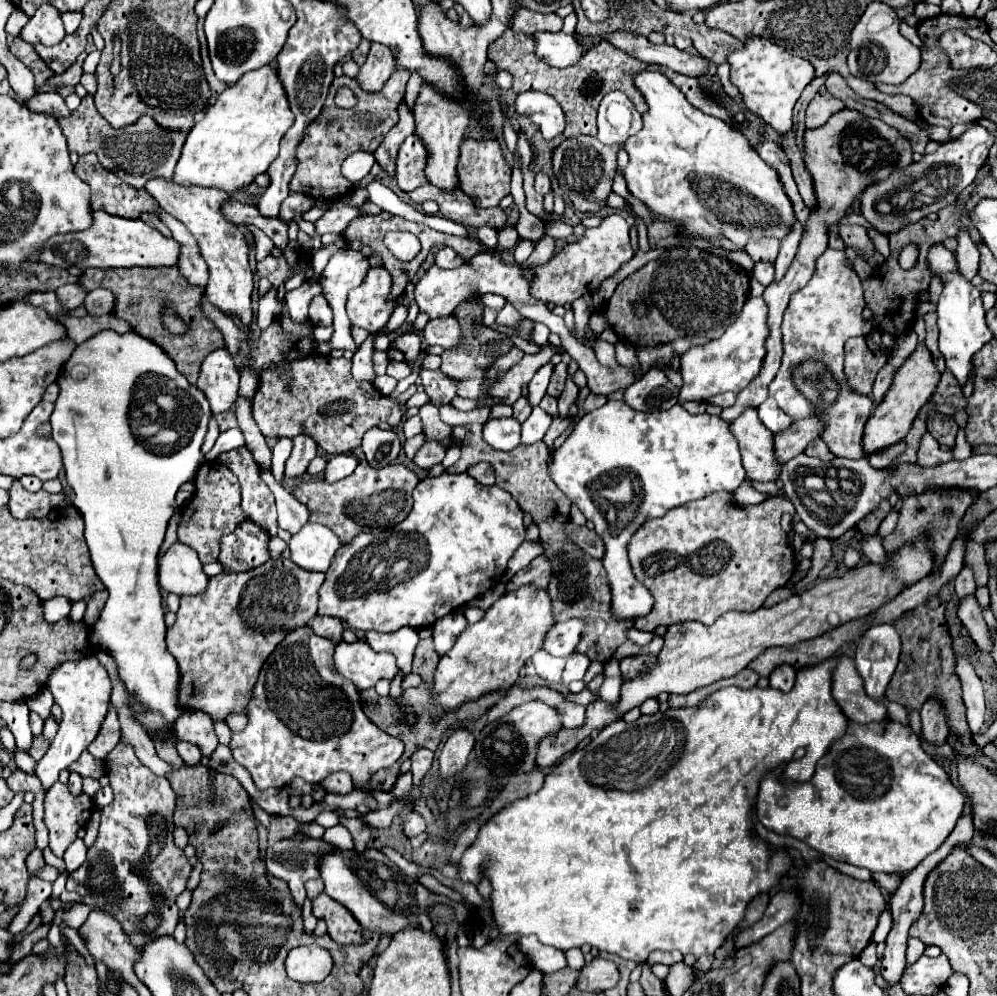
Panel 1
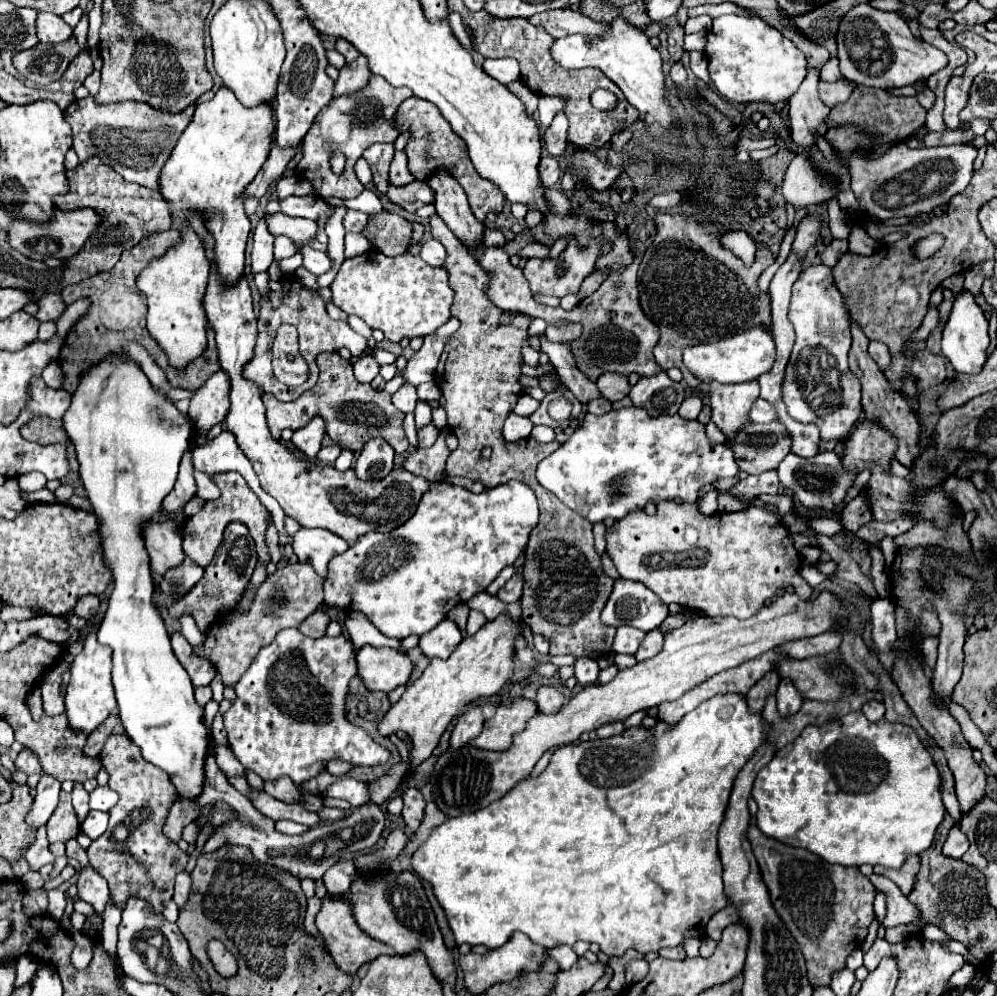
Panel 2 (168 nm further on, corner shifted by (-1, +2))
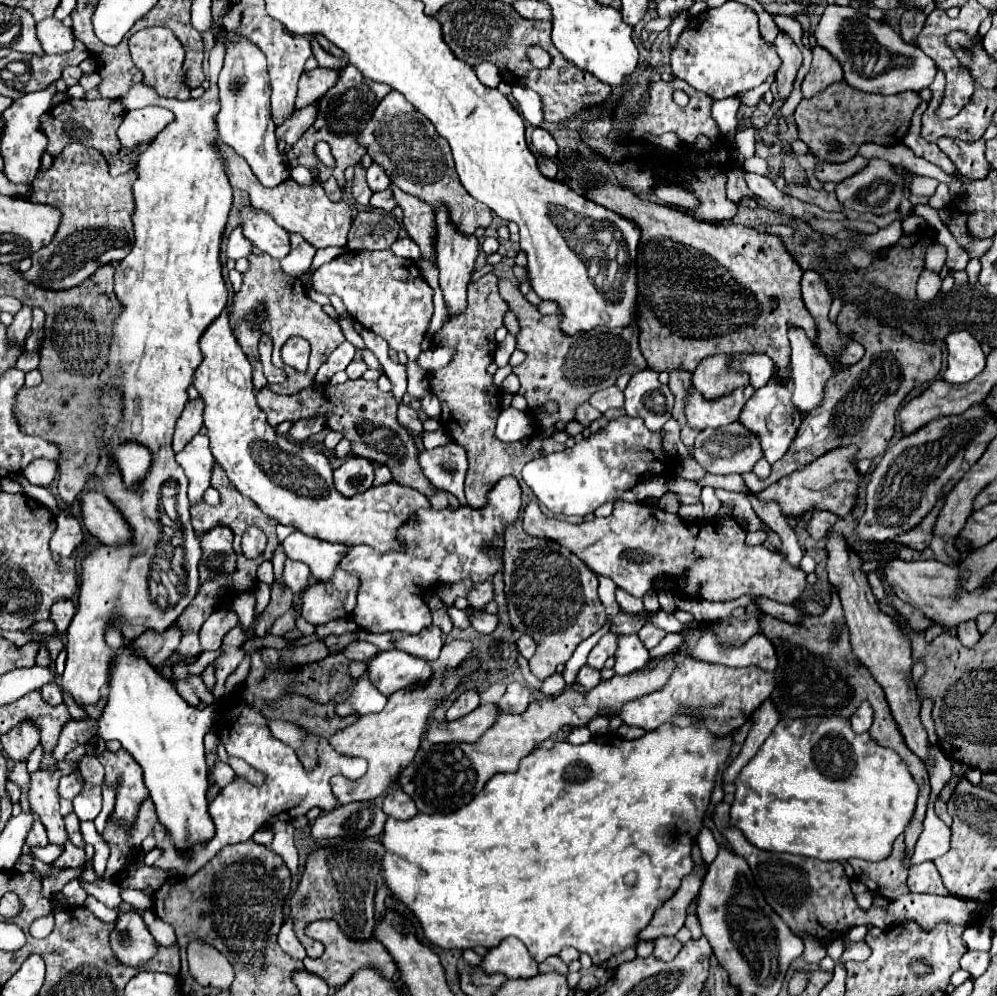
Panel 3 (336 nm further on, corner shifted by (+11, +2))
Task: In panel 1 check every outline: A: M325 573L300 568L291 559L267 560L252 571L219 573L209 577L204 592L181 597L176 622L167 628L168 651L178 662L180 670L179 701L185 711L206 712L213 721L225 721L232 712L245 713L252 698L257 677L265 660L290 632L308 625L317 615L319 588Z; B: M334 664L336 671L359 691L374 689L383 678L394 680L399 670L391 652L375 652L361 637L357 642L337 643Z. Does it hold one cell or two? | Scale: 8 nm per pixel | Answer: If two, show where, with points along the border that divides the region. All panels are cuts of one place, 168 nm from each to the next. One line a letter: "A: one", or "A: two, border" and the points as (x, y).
A: one
B: one

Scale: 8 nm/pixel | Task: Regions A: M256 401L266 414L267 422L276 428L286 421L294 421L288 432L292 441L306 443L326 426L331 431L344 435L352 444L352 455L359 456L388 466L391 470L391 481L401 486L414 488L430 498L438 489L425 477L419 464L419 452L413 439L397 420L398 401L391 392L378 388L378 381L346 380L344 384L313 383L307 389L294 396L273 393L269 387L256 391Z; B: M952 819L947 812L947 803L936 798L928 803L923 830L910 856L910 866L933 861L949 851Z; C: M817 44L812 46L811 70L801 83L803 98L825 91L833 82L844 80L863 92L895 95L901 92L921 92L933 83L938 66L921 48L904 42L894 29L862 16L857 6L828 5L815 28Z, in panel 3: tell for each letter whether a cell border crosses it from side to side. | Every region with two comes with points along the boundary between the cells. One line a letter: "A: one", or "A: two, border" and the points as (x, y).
A: two, border (295, 422), (304, 417), (322, 415), (325, 418), (326, 425)
B: two, border (933, 801), (934, 813), (949, 826)
C: two, border (817, 44), (824, 47), (840, 63), (844, 79)

